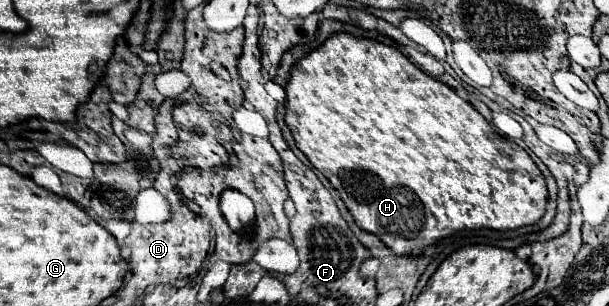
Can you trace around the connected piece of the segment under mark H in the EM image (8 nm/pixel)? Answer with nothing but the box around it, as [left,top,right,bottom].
[286,33,546,255]

